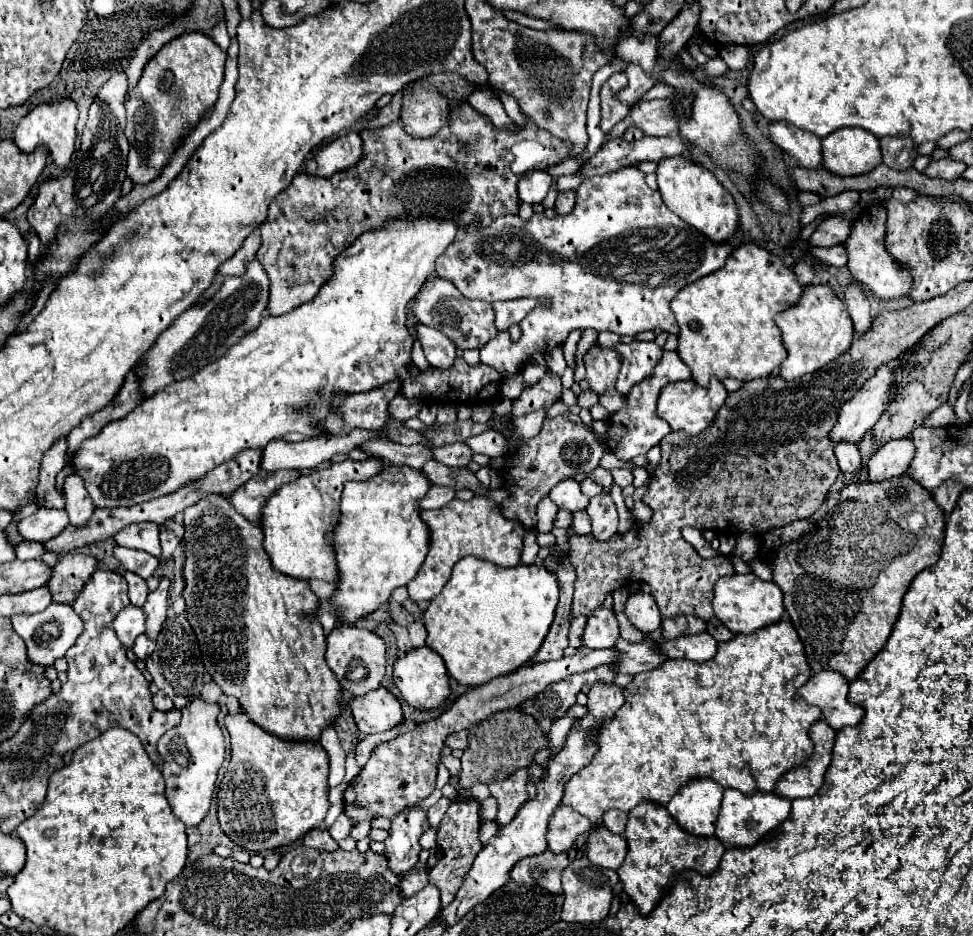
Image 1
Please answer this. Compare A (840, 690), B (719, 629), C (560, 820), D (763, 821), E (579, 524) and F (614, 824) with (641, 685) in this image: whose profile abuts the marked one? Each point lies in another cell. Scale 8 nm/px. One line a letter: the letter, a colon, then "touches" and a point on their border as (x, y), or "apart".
A: touches (805, 700)
B: touches (727, 641)
C: touches (579, 812)
D: touches (748, 794)
E: apart
F: touches (612, 809)

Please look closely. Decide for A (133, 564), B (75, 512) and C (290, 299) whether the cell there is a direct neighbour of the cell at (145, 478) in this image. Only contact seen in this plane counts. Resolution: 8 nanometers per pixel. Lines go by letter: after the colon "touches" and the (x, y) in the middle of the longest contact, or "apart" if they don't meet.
A: apart
B: touches (85, 488)
C: touches (352, 242)

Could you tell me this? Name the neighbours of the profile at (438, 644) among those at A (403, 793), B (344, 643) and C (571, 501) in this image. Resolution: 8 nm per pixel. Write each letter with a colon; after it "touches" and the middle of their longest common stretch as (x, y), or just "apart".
A: touches (497, 677)
B: apart
C: apart

